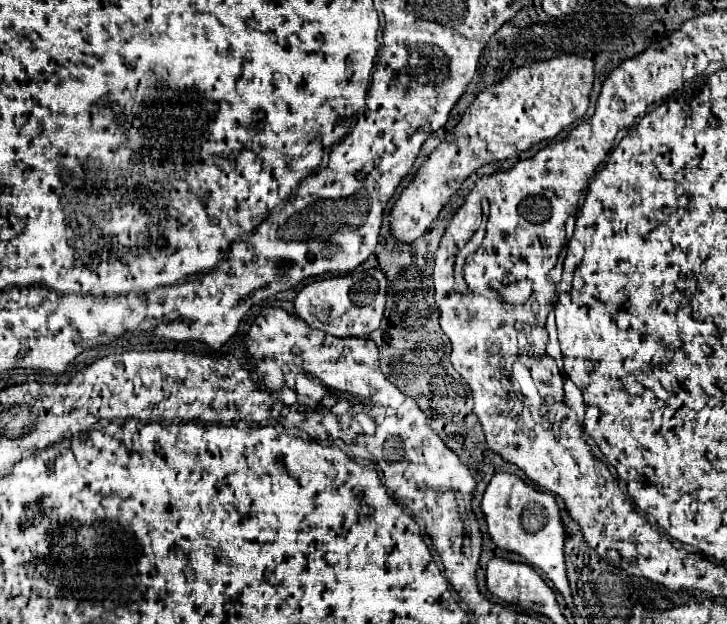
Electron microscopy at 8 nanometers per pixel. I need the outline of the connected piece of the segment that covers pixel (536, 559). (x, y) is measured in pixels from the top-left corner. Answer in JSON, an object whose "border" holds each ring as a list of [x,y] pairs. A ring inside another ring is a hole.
{"border":[[[494,474],[482,498],[482,512],[486,518],[488,534],[494,540],[494,544],[508,552],[520,554],[522,558],[526,558],[526,562],[540,568],[552,580],[558,592],[564,596],[568,608],[574,608],[572,592],[566,578],[566,564],[564,564],[566,530],[556,498],[548,492],[536,490],[530,484],[524,484],[524,480],[520,480],[516,474]]]}

